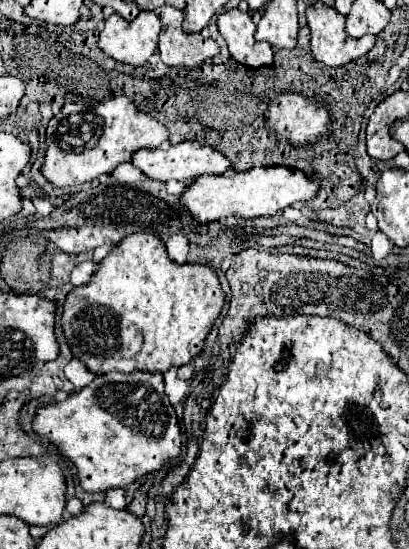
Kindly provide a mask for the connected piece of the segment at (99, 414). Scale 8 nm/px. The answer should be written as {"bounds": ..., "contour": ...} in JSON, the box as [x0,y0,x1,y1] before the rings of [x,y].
{"bounds":[33,374,181,492],"contour":[[[101,374],[85,388],[69,394],[63,402],[51,402],[37,408],[33,416],[33,430],[47,442],[55,444],[77,468],[81,488],[85,492],[105,492],[109,488],[123,488],[147,472],[159,470],[169,458],[181,452],[181,430],[175,410],[163,390],[161,374]]]}

